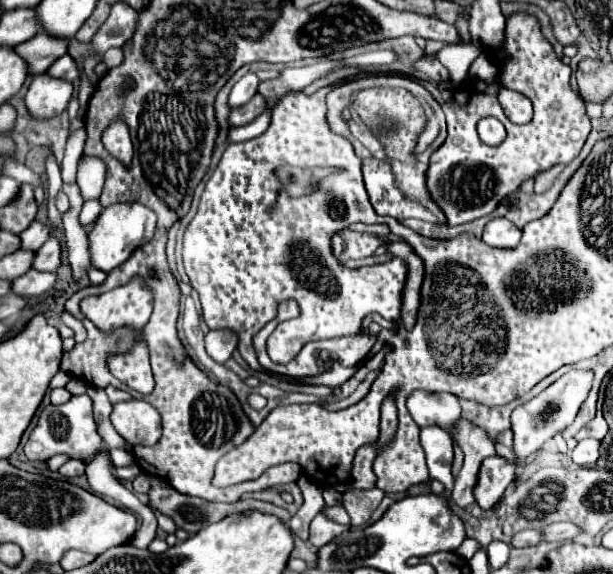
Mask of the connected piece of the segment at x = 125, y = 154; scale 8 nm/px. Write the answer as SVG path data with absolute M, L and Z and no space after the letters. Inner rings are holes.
M119 118L119 120L113 120L105 130L103 130L103 146L105 150L115 156L121 164L125 164L129 168L131 164L131 158L133 158L134 148L131 144L131 137L127 124Z

